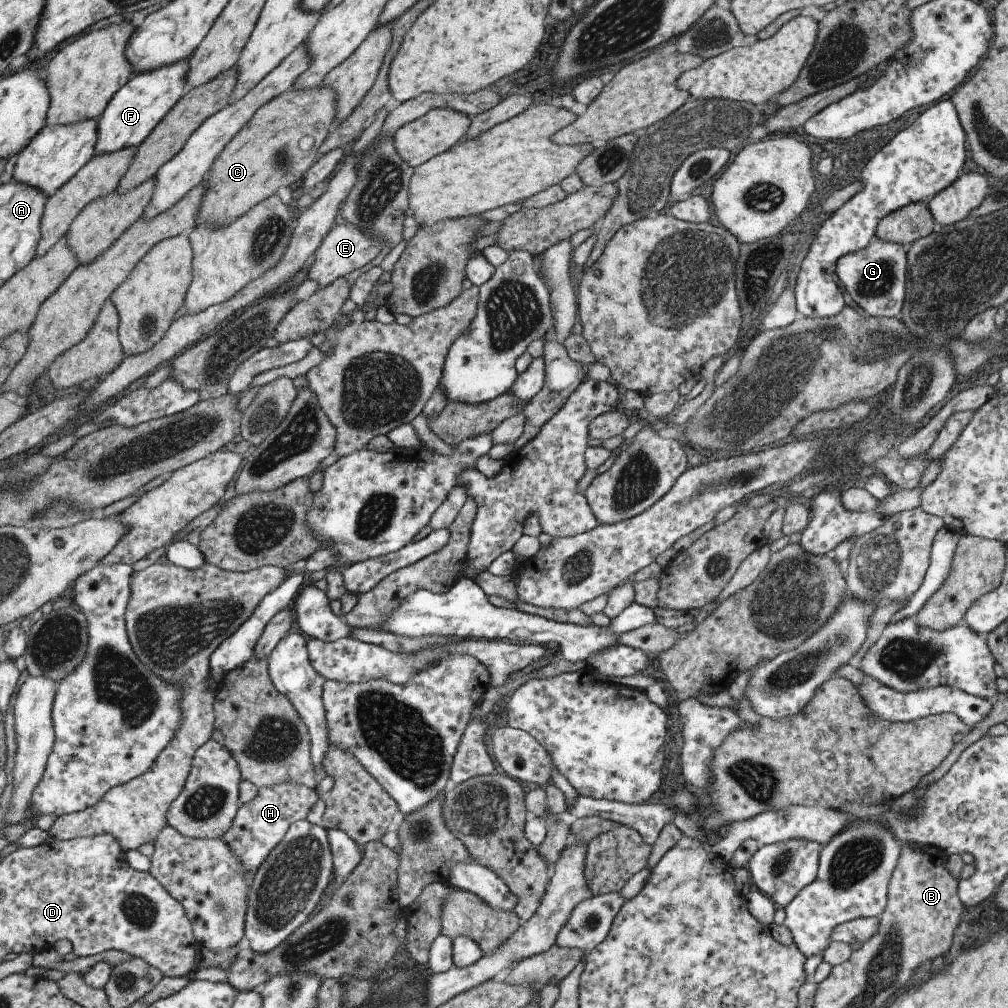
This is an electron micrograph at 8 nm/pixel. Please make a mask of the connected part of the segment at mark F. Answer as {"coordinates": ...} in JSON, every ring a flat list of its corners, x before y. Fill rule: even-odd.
{"coordinates":[[188,59,174,62,170,66,162,66,158,70,135,74,114,94,104,112,98,118,98,140,94,156,118,152,123,148,138,147,146,137,160,124,168,111,178,102,179,98,186,96,189,91,186,86,188,74]]}

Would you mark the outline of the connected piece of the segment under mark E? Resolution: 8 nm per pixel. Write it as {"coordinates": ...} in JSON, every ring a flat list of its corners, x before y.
{"coordinates":[[342,222,334,226,324,237,321,246,316,249,315,260,308,266,306,279,316,281,317,288,322,290,330,286,337,278,342,278,354,270,365,266,369,259,376,256,382,250,382,240,366,236,356,226]]}

